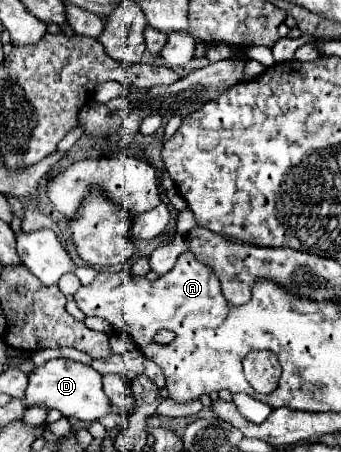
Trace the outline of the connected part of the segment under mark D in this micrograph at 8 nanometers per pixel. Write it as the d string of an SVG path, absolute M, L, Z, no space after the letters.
M51 359L41 367L35 367L29 375L29 385L25 393L27 405L45 403L49 409L61 411L65 417L75 417L79 421L99 421L113 411L109 397L103 393L101 375L89 365L71 361L71 359Z

